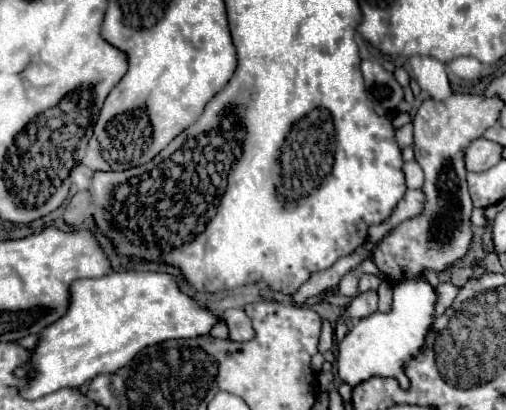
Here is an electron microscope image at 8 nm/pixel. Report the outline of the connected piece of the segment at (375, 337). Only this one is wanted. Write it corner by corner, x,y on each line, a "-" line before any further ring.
425,277
407,279
393,285
393,311
379,313
359,319
347,337
339,343
339,377
341,381
355,387
357,383
381,375
381,377
395,377
403,389
410,386
410,381
403,371
403,363
413,357
425,341
429,325
433,321
433,307
435,307
435,289
427,283

